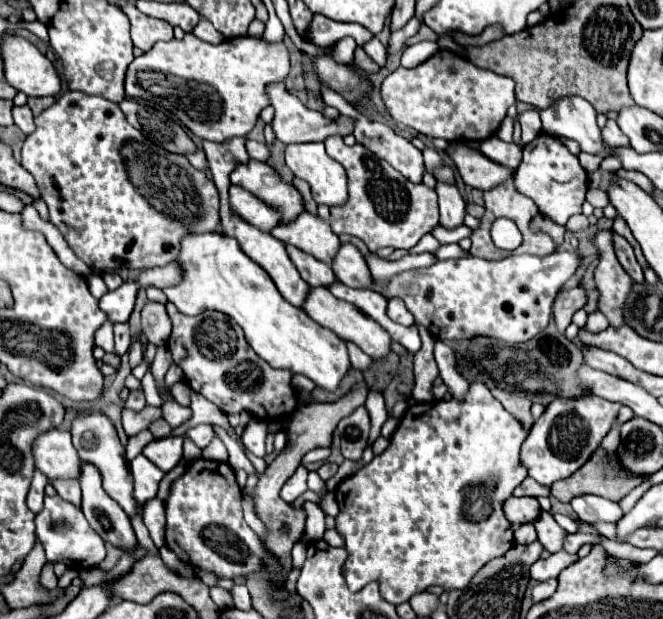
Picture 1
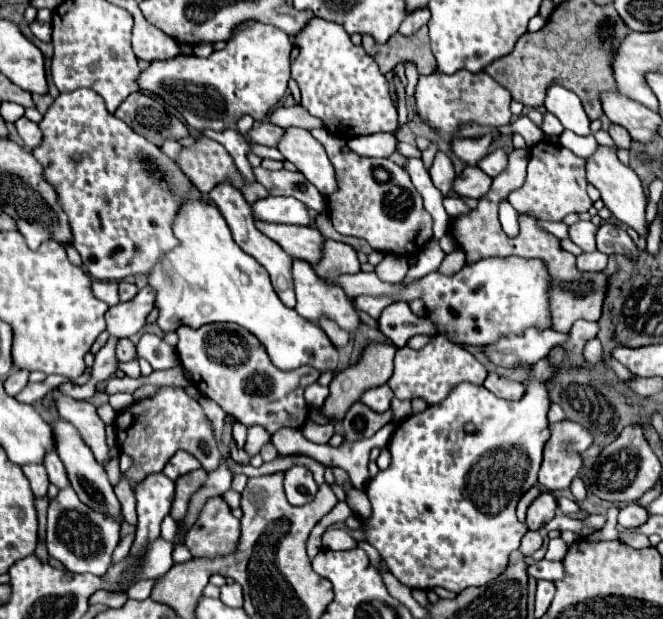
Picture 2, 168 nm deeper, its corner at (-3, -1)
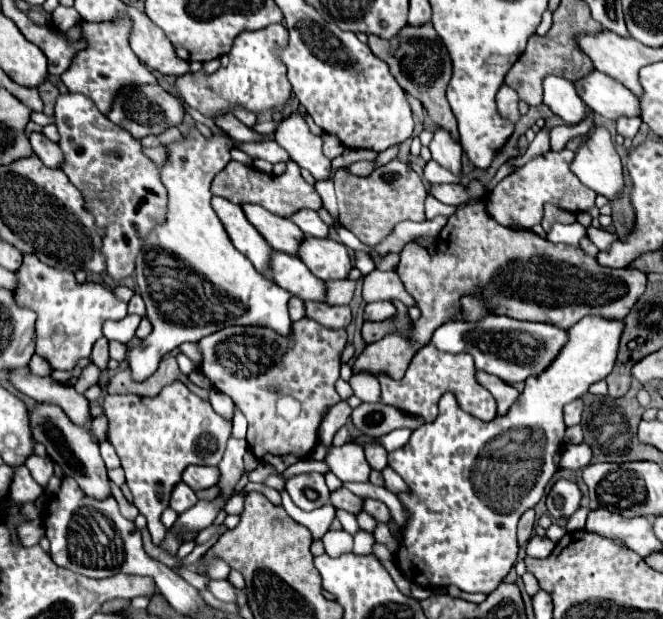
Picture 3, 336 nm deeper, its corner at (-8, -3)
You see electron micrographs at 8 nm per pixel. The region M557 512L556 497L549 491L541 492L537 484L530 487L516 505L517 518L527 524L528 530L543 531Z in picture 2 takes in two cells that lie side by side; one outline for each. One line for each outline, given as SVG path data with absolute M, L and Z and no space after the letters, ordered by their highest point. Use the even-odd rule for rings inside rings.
M536 484L530 487L530 489L521 496L516 505L516 514L519 520L522 522L526 520L526 512L529 505L531 505L531 502L535 500L540 493L542 493L541 489L539 489L539 485Z
M544 491L529 505L524 522L528 530L543 531L545 525L555 518L557 512L556 497L551 492Z

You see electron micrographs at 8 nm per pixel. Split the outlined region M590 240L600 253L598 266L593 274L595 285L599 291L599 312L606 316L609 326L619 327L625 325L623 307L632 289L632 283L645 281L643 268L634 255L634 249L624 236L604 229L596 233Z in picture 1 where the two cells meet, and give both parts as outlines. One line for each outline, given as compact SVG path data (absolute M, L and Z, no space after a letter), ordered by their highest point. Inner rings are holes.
M604 229L590 238L600 255L593 274L599 291L599 312L608 320L609 326L625 325L623 307L632 289L633 280L618 261L612 244L613 231Z
M613 233L612 244L618 261L621 263L621 266L624 267L624 270L626 270L626 273L630 275L633 282L641 283L645 281L643 268L637 261L637 258L634 255L634 249L632 249L628 240L618 233Z

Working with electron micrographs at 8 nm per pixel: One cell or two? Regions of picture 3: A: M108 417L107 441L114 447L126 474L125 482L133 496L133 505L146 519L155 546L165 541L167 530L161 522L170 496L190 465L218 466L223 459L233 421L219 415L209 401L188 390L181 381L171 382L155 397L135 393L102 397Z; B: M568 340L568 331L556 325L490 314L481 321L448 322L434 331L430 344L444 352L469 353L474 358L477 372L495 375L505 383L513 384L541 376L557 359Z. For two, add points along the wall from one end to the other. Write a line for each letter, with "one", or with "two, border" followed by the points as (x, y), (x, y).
A: one
B: one

